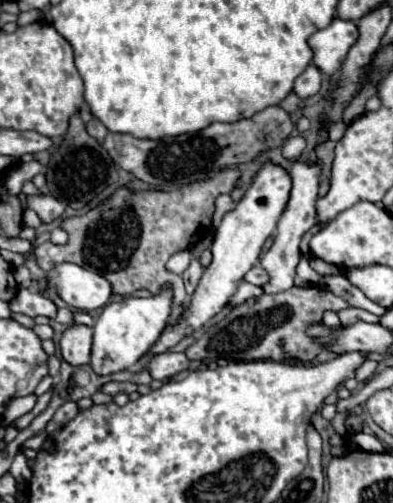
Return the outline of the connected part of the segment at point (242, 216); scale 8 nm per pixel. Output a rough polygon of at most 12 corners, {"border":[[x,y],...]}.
{"border":[[266,162],[214,232],[192,306],[150,356],[214,318],[290,200],[288,170]]}

